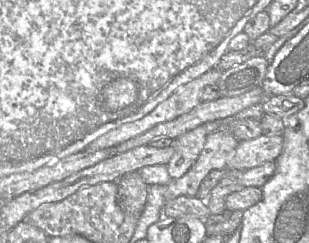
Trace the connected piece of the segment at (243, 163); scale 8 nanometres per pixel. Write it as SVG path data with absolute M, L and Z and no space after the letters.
M260 135L239 142L231 154L226 169L248 170L267 161L275 161L283 149L282 135Z

